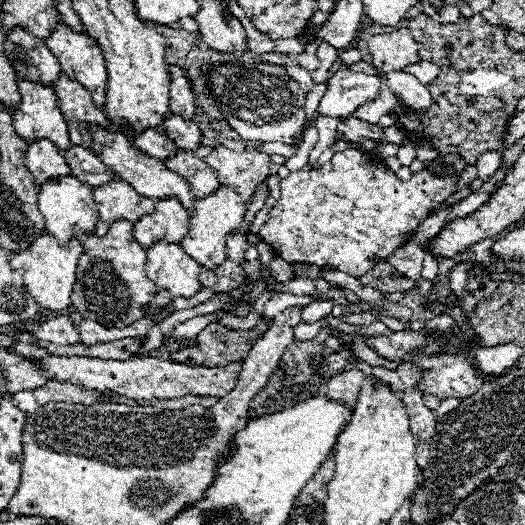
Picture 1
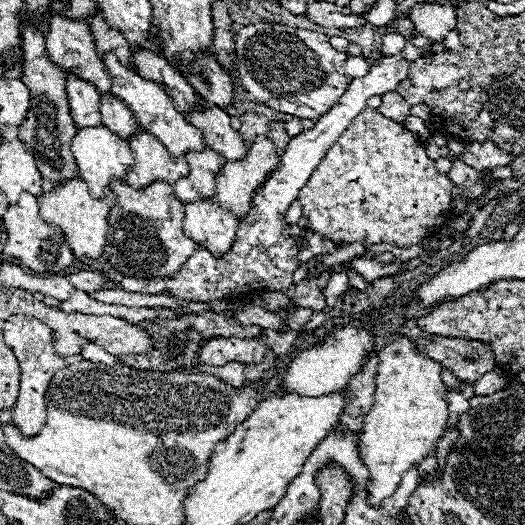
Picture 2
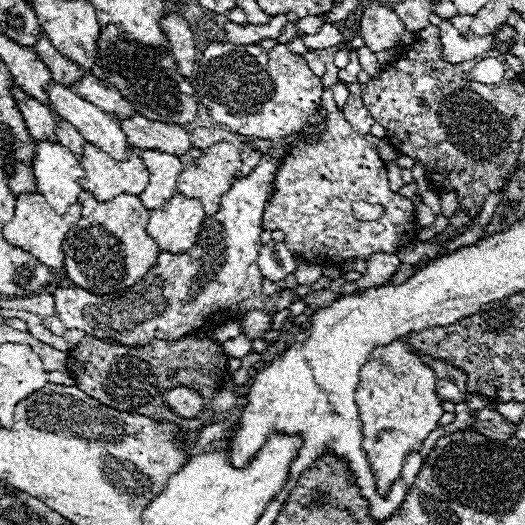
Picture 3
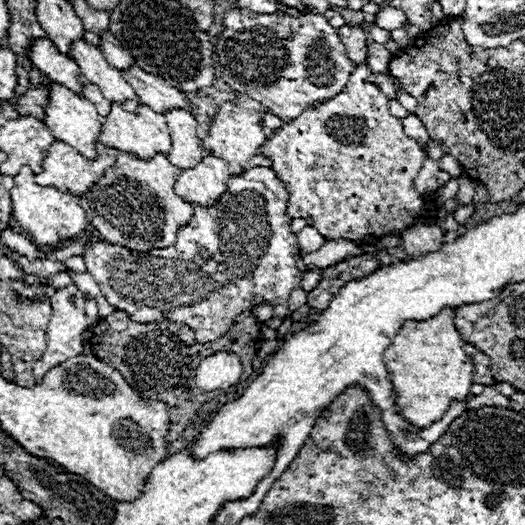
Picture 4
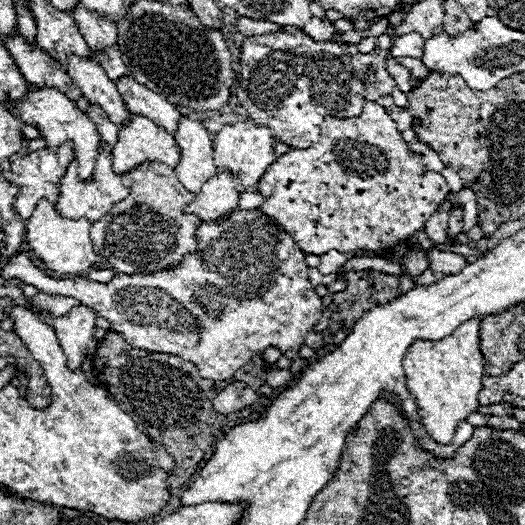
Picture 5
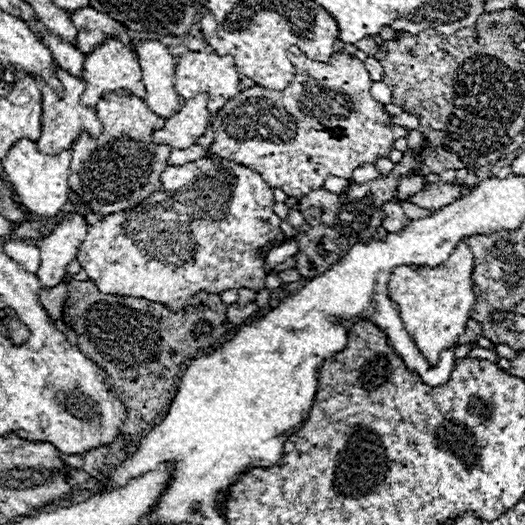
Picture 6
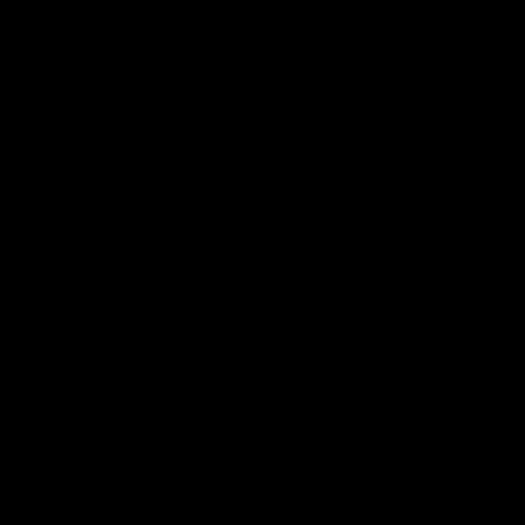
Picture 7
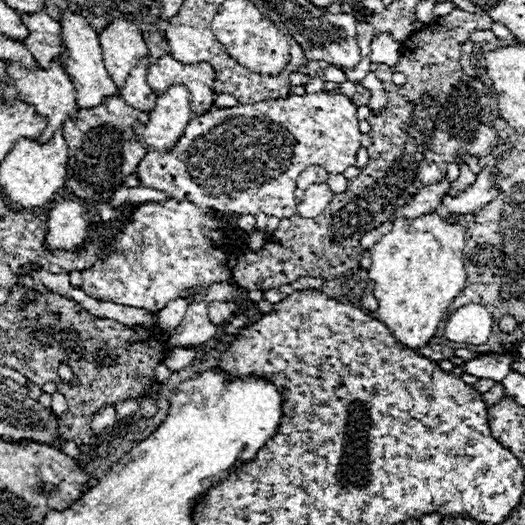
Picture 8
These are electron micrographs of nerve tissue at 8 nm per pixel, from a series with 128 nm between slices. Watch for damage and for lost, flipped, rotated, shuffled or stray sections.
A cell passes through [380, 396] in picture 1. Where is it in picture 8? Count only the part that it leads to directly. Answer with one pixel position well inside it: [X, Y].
[417, 271]

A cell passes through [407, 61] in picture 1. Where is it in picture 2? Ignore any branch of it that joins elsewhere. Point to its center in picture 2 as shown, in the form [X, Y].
[436, 21]

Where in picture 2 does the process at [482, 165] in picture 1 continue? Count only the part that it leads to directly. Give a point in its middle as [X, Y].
[481, 155]

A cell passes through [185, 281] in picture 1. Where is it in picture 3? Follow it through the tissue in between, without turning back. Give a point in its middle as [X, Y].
[177, 227]

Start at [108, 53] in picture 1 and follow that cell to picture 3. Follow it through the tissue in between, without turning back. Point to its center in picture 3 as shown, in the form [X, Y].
[131, 4]

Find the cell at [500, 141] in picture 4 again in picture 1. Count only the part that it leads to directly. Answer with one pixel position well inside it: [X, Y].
[480, 82]

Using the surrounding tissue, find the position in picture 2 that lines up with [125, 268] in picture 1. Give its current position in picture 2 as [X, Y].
[164, 238]

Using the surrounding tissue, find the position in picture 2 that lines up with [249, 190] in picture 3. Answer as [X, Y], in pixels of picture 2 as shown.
[280, 170]

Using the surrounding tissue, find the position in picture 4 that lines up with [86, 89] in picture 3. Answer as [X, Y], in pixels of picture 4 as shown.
[121, 61]

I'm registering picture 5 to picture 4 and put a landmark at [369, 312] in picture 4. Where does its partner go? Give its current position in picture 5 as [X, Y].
[386, 345]

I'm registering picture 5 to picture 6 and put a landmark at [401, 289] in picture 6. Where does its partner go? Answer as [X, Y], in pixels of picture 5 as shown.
[421, 350]

